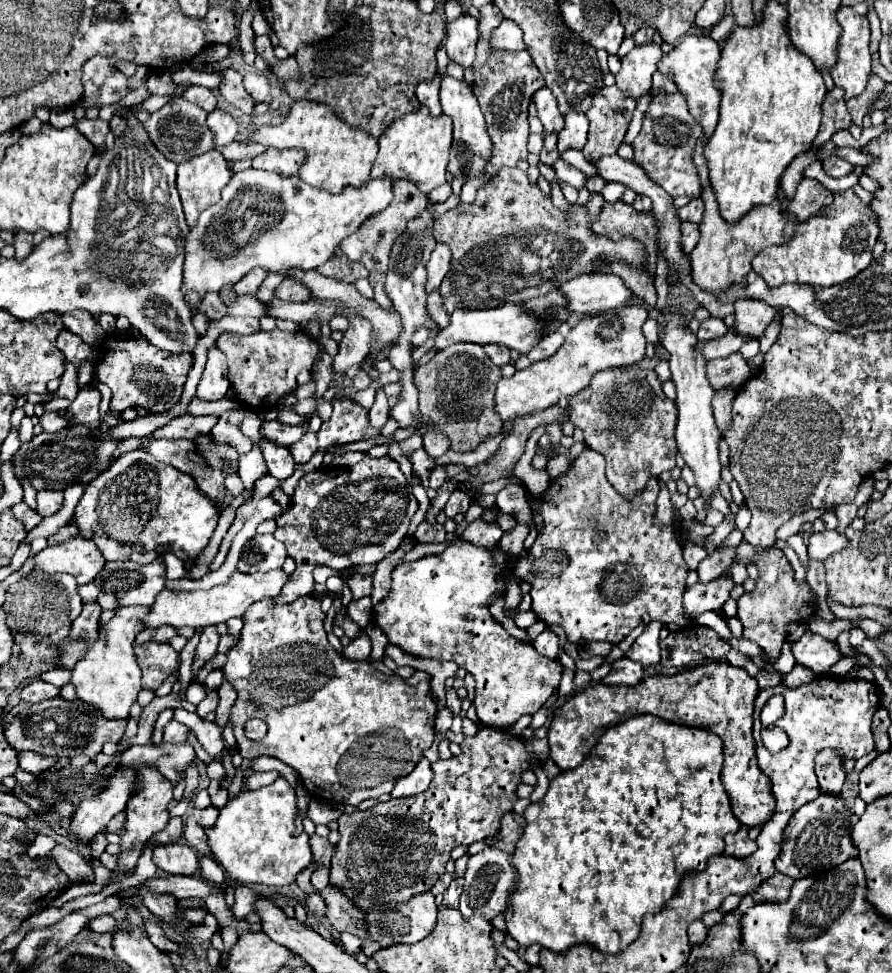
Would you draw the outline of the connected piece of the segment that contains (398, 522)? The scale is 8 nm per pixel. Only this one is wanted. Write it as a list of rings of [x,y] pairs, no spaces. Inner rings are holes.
[[[380,457],[380,459],[362,459],[354,467],[346,469],[320,469],[314,471],[306,477],[300,479],[290,507],[276,517],[278,529],[274,537],[286,545],[286,551],[290,557],[296,559],[296,571],[292,573],[290,581],[284,585],[282,593],[274,597],[274,603],[290,603],[296,601],[298,597],[310,595],[314,581],[312,581],[312,571],[318,563],[332,567],[336,571],[346,569],[350,565],[376,565],[386,557],[386,553],[392,553],[398,549],[402,539],[408,533],[408,525],[412,515],[418,509],[418,501],[412,493],[412,485],[400,471],[400,465],[390,459],[390,457]]]

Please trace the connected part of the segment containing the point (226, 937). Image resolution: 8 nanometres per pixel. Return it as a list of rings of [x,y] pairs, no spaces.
[[[222,927],[220,935],[222,935],[222,941],[224,941],[224,953],[226,953],[226,951],[230,951],[234,947],[234,943],[238,941],[238,935],[236,935],[236,931],[232,927]]]

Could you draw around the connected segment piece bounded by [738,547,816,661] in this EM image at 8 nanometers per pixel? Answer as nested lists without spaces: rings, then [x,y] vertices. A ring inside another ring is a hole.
[[[776,547],[758,553],[758,561],[754,561],[754,565],[758,567],[760,577],[756,579],[754,591],[744,593],[738,599],[738,619],[744,625],[742,635],[754,641],[764,651],[764,657],[768,661],[774,661],[780,657],[780,649],[786,641],[788,627],[792,623],[806,623],[816,613],[816,595],[808,583],[796,583],[790,561]]]

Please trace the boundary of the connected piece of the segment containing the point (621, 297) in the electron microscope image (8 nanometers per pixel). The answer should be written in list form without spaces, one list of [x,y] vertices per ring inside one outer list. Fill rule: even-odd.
[[[590,273],[574,277],[560,285],[566,297],[566,307],[580,315],[598,315],[610,309],[618,309],[632,299],[632,291],[624,285],[618,275],[612,273]]]

